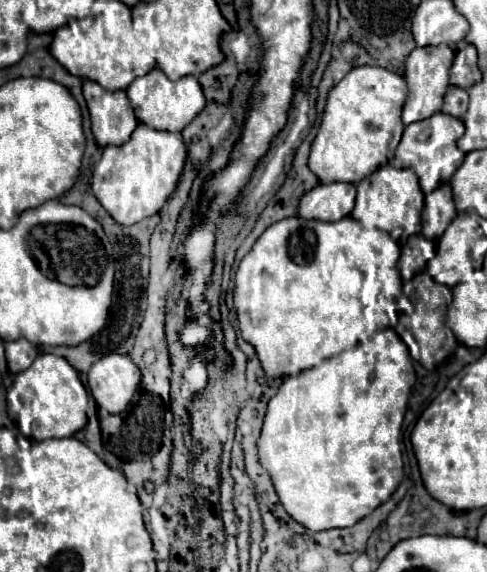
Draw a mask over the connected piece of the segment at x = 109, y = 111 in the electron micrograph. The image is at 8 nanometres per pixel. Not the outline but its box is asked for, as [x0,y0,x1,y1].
[83,82,137,146]

